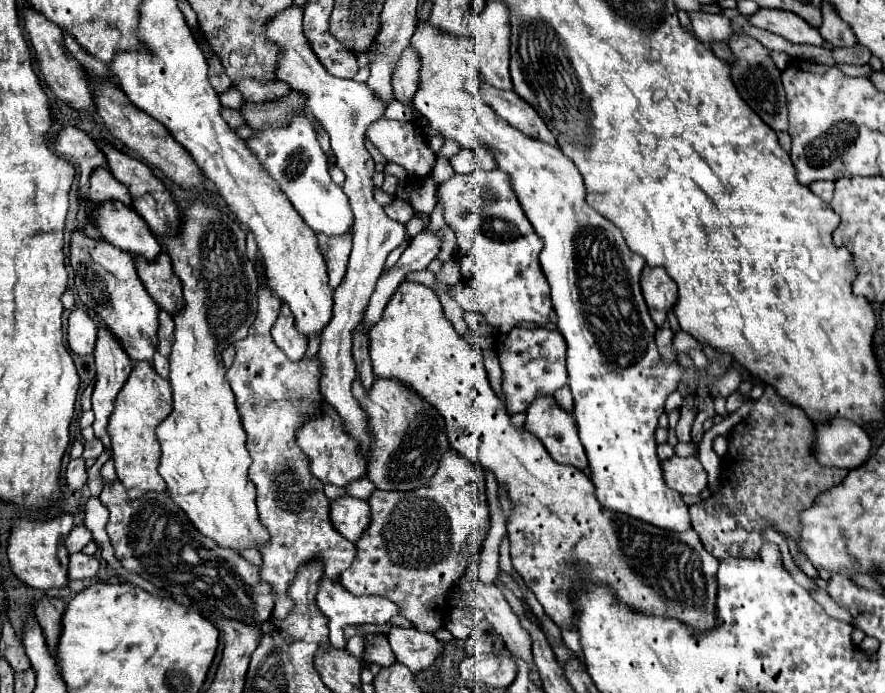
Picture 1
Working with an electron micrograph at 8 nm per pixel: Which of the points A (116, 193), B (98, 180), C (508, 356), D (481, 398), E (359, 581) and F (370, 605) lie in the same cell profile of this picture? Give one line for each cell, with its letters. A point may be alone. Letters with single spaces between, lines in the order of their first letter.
A B
C
D
E
F

